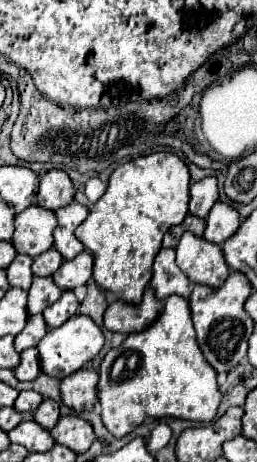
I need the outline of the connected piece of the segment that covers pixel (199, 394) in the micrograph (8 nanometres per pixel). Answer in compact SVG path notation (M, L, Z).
M169 296L161 316L145 330L131 334L119 348L109 350L99 368L101 418L115 438L127 436L147 416L209 422L221 398L217 372L199 350L191 308L183 296Z

